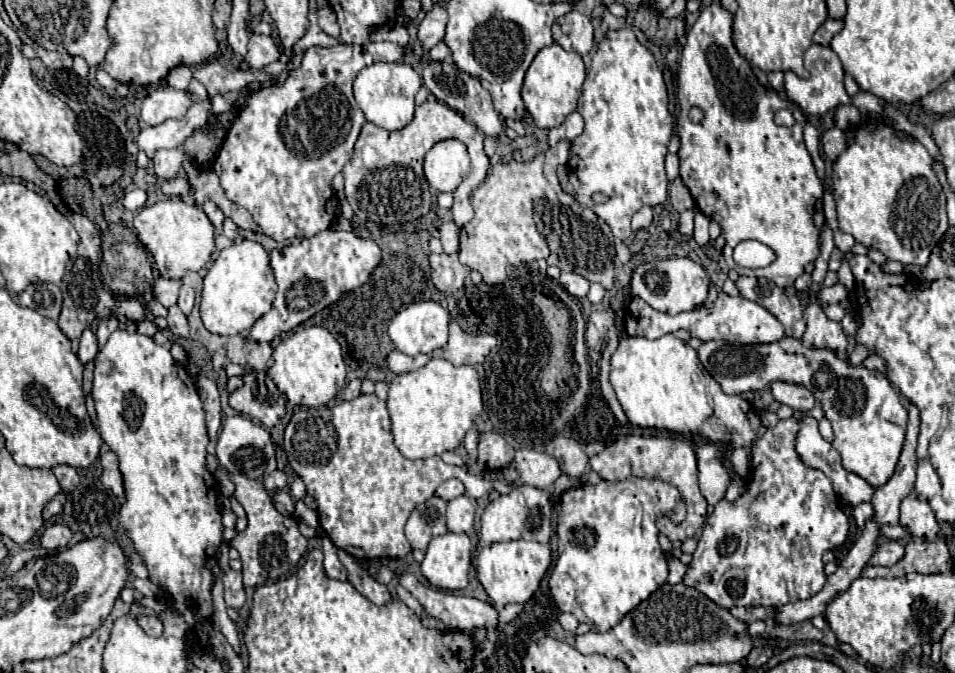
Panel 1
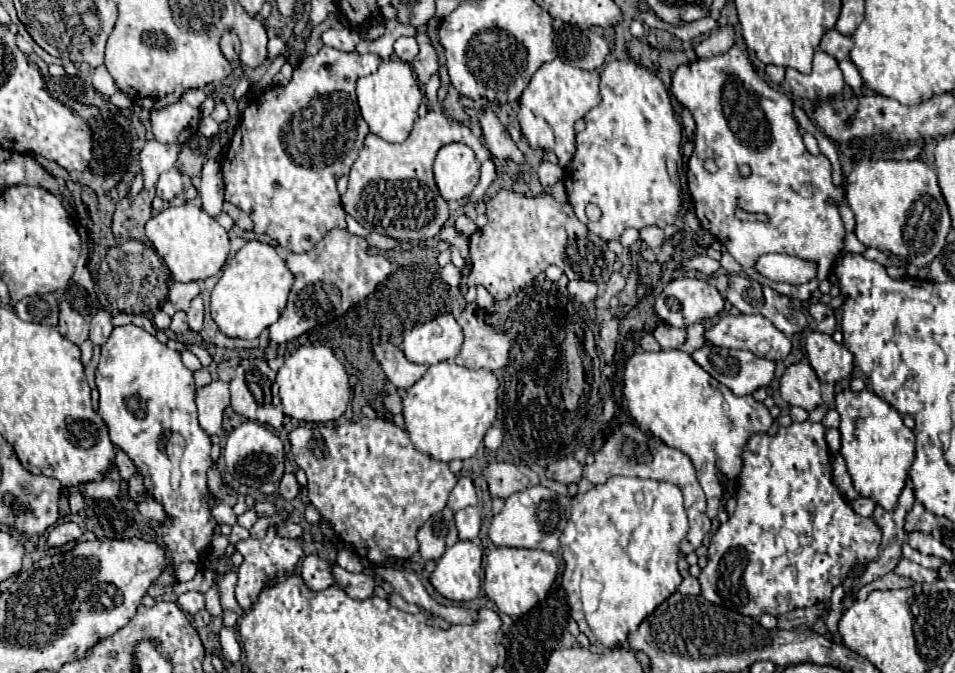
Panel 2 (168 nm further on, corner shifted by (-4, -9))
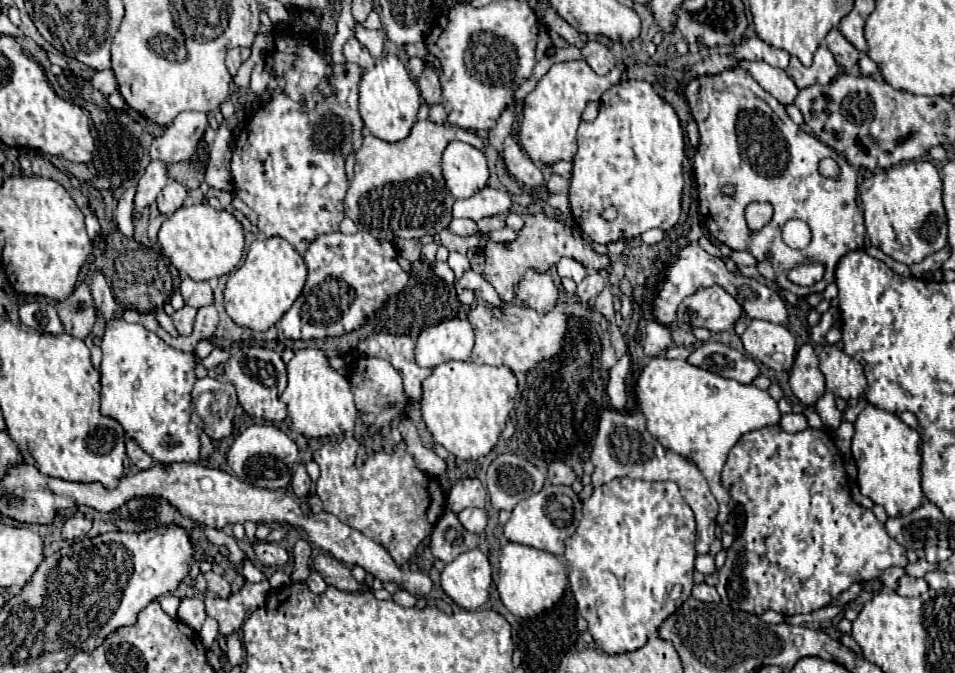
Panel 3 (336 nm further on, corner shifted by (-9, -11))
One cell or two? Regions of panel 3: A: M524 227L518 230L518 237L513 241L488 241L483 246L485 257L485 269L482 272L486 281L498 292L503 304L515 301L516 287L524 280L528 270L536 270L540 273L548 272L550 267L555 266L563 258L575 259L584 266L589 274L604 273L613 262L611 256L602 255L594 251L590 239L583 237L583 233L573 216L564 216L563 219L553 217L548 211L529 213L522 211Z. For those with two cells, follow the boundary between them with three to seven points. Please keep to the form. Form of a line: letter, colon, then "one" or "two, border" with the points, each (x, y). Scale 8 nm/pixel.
A: one

